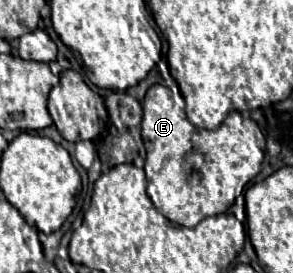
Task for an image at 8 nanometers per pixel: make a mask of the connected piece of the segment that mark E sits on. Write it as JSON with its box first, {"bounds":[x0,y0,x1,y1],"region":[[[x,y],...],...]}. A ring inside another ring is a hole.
{"bounds":[141,85,266,227],"region":[[[151,85],[143,99],[141,135],[147,149],[147,195],[169,221],[185,227],[195,227],[205,217],[225,213],[243,194],[247,183],[261,171],[264,159],[262,145],[266,139],[251,118],[231,111],[219,129],[197,129],[185,117],[185,100],[180,90],[163,85]],[[163,165],[169,165],[173,171],[181,171],[181,175],[191,169],[191,179],[173,187],[165,177],[157,177],[157,169]]]}

